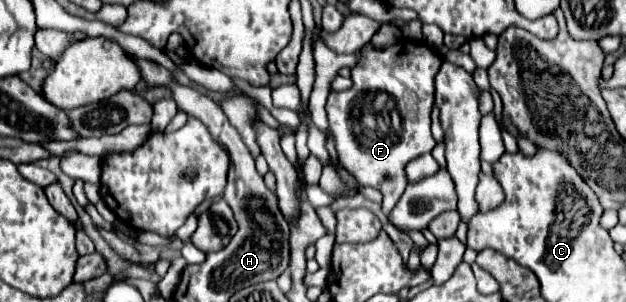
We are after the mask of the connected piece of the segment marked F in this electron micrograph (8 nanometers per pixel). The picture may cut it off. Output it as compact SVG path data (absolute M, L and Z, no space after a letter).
M399 40L389 48L373 48L371 44L367 44L361 50L363 58L351 70L353 86L343 92L331 92L325 108L343 168L347 168L347 172L351 172L359 184L377 188L381 192L382 210L385 215L389 215L407 186L407 162L431 152L437 144L431 136L431 108L435 94L435 74L439 72L441 56L427 44L411 40Z

